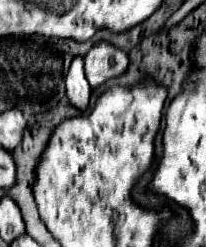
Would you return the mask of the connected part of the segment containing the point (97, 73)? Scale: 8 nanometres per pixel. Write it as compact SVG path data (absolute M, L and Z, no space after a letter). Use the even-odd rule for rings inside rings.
M99 41L91 47L91 51L85 55L85 75L89 85L95 89L107 79L121 75L127 67L129 59L123 49L119 49L113 43Z

